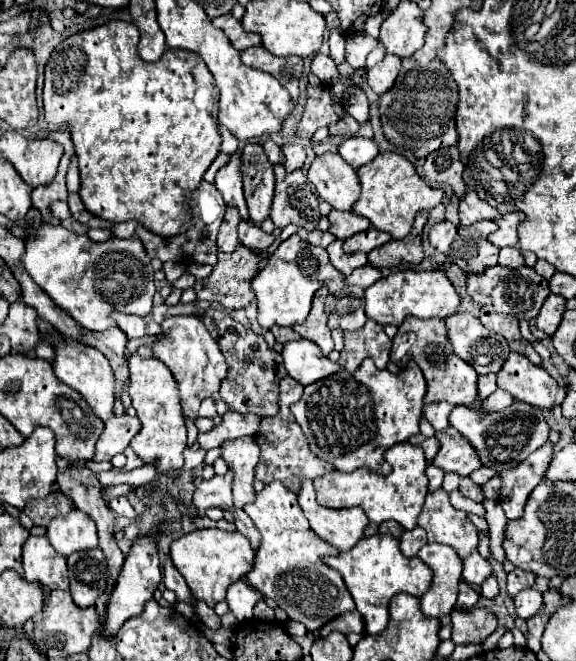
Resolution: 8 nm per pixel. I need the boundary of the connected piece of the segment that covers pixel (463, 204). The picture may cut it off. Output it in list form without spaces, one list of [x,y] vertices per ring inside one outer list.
[[[468,190],[466,196],[460,200],[460,224],[470,226],[480,220],[494,220],[498,218],[500,212],[492,208],[488,202],[480,200],[474,190]]]

